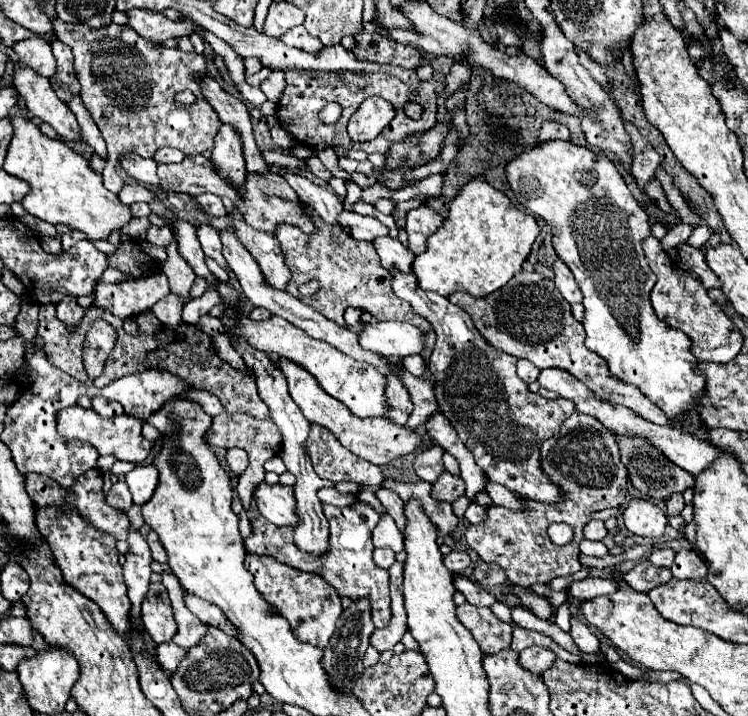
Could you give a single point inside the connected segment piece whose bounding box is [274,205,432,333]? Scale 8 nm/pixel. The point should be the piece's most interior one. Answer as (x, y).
(349, 271)

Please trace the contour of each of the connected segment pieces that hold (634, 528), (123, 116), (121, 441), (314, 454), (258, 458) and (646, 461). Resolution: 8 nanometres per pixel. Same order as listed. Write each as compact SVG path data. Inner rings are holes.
M630 499L622 511L622 517L626 529L632 535L642 537L662 537L668 523L664 511L646 499Z
M54 15L54 33L62 43L72 47L76 77L82 85L82 101L108 145L106 167L102 171L106 189L112 193L122 189L116 171L122 153L154 157L162 147L180 149L184 155L212 151L222 121L218 121L218 115L202 97L200 85L192 79L194 69L200 73L206 71L204 55L184 53L176 47L168 49L164 45L150 45L150 41L142 41L142 37L138 37L128 25L116 23L106 29L90 29L86 25L60 21L58 15ZM184 89L190 89L196 95L196 101L180 107L174 97Z
M72 405L70 409L62 409L62 413L58 413L58 433L62 433L62 437L66 439L88 441L100 451L100 455L114 455L116 459L130 461L130 463L142 463L148 457L148 451L152 449L152 441L142 437L138 419L130 415L118 415L112 419L104 419L92 409L84 409L80 405Z
M312 425L306 447L314 463L314 471L322 479L328 479L332 483L354 481L354 483L366 483L372 487L384 481L380 467L370 465L368 461L362 461L360 457L350 453L334 439L332 433L328 433L318 425Z
M222 411L220 415L216 415L212 419L212 427L210 427L210 433L206 437L208 437L212 447L222 447L222 449L240 447L240 449L246 449L246 453L250 455L250 465L246 469L248 475L240 475L236 493L240 495L242 503L252 501L256 485L260 485L260 481L264 479L264 463L282 451L282 435L278 433L278 427L272 421L262 421L262 419L242 415L242 413Z
M618 437L616 439L618 441L618 445L620 445L620 455L622 455L622 463L626 465L626 469L628 469L628 473L630 473L630 481L632 481L632 485L638 489L638 491L642 491L642 493L646 493L646 495L650 495L650 497L654 497L654 499L668 499L672 493L682 493L684 489L688 489L688 487L694 487L694 477L690 475L690 473L686 473L684 469L680 469L680 467L676 467L674 463L670 463L670 461L666 461L650 443L646 443L644 439L622 439L622 437Z

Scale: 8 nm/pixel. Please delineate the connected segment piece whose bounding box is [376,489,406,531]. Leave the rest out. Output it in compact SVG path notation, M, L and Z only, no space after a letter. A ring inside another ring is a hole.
M378 489L376 497L380 499L380 503L386 507L386 513L396 521L396 525L402 531L406 527L406 515L404 515L402 499L394 491L388 491L388 489Z

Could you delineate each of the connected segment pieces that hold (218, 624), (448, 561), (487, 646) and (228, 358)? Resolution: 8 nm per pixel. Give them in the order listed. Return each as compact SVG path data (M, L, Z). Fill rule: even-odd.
M184 595L186 607L204 623L204 625L214 625L216 629L222 629L224 633L230 633L230 637L238 637L238 631L234 629L234 625L230 625L230 621L226 621L226 615L222 613L222 609L218 609L216 605L210 605L206 601L202 601L196 595Z
M452 551L448 557L444 557L444 565L448 567L448 571L452 573L462 573L464 569L470 567L470 557L464 551Z
M464 603L462 607L456 608L456 615L478 641L482 653L498 653L500 649L510 647L512 627L500 621L490 607L474 607L470 603Z
M224 333L216 335L216 337L212 339L212 345L214 345L218 357L222 357L222 361L226 361L228 365L234 365L234 369L238 369L240 373L246 373L246 375L252 375L252 377L254 377L254 373L250 373L250 369L246 369L246 363L244 363L242 357L236 353L236 349L230 345L230 341L228 341L228 337L226 337Z

